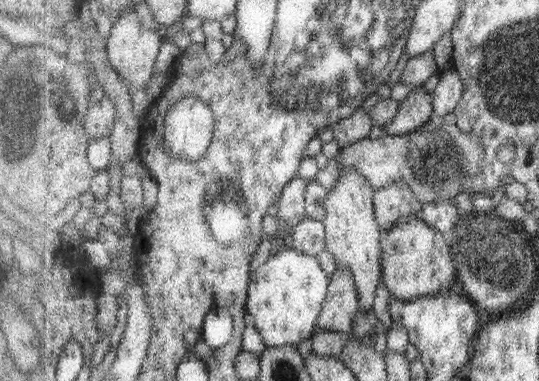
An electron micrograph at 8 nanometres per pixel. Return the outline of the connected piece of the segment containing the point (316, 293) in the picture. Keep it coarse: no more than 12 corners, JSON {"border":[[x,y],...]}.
{"border":[[288,250],[250,274],[246,309],[269,347],[311,339],[330,286]]}

